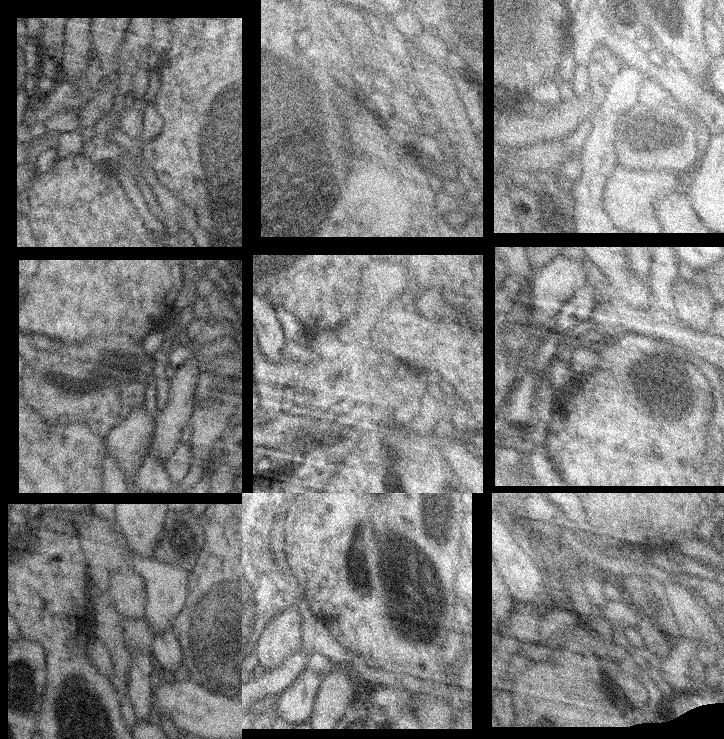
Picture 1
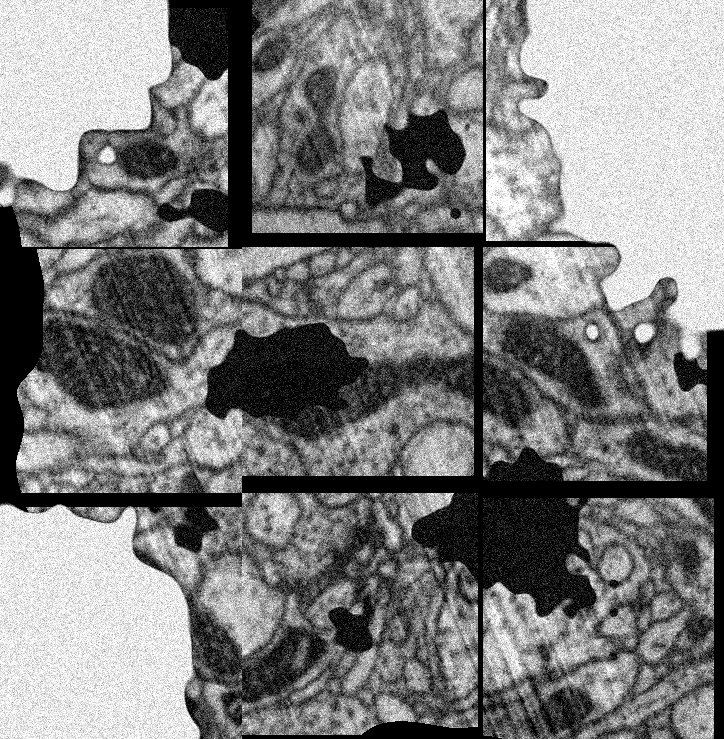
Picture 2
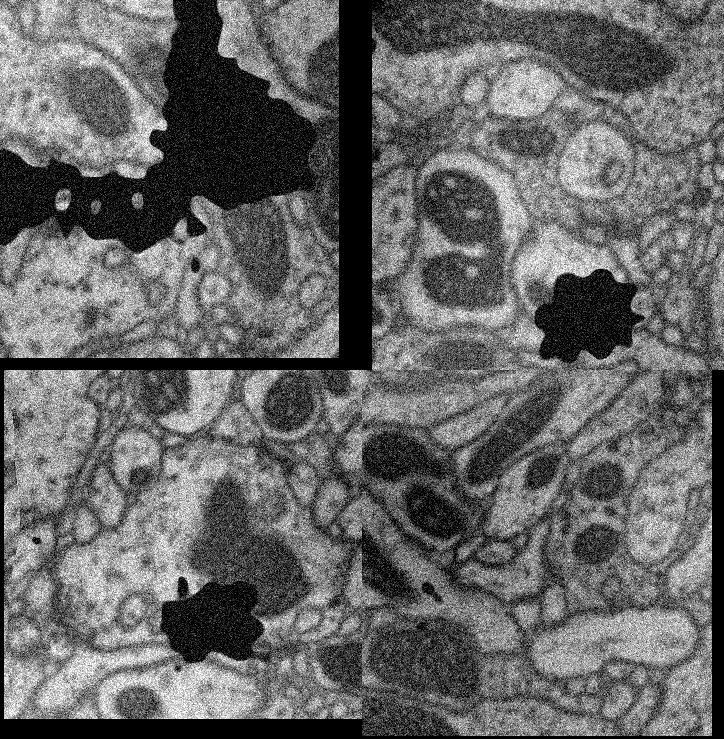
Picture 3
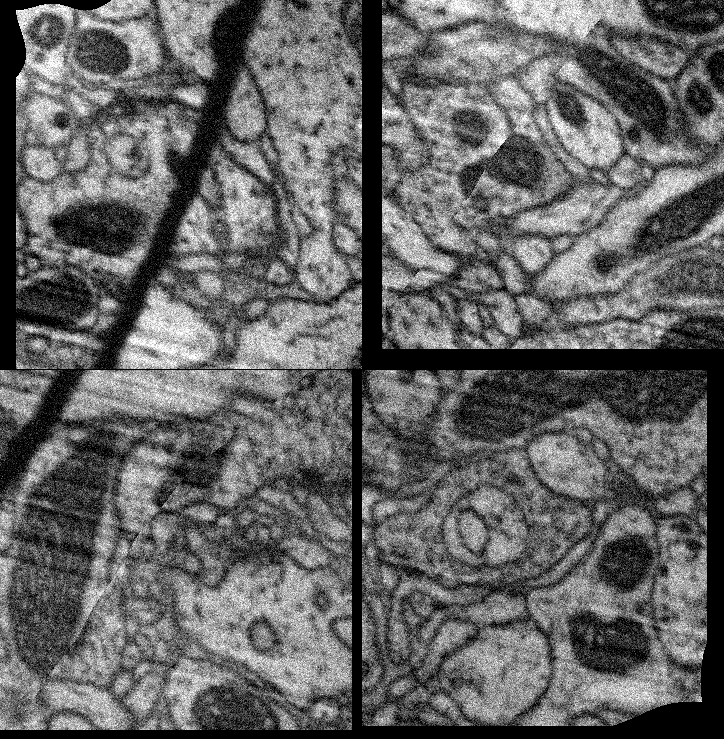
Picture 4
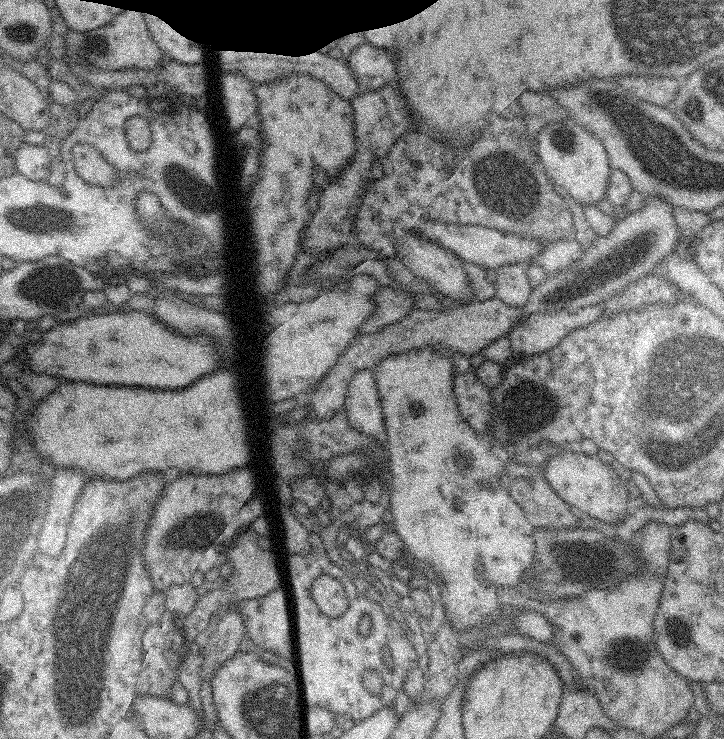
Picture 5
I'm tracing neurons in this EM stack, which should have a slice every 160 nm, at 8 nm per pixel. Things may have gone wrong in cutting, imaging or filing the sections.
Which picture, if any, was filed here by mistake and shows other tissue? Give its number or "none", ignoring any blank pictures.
1

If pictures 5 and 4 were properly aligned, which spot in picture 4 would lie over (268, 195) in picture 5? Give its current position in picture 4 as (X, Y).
(306, 170)

